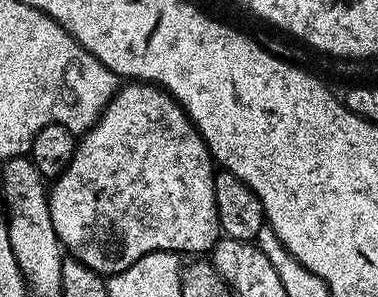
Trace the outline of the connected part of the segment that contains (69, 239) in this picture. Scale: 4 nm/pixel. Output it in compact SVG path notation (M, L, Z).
M132 80L117 89L116 95L108 102L108 107L101 112L99 120L77 141L76 151L68 167L61 174L55 175L48 192L50 220L54 224L54 232L60 238L61 247L71 257L86 264L94 272L105 276L122 272L126 268L130 268L130 264L142 260L142 256L159 250L171 250L184 256L187 254L192 254L188 256L200 256L203 255L200 254L203 250L204 253L211 251L222 234L218 224L218 212L214 204L216 176L217 171L214 169L212 153L208 151L208 146L196 130L196 125L188 118L188 113L182 109L180 103L155 84Z

